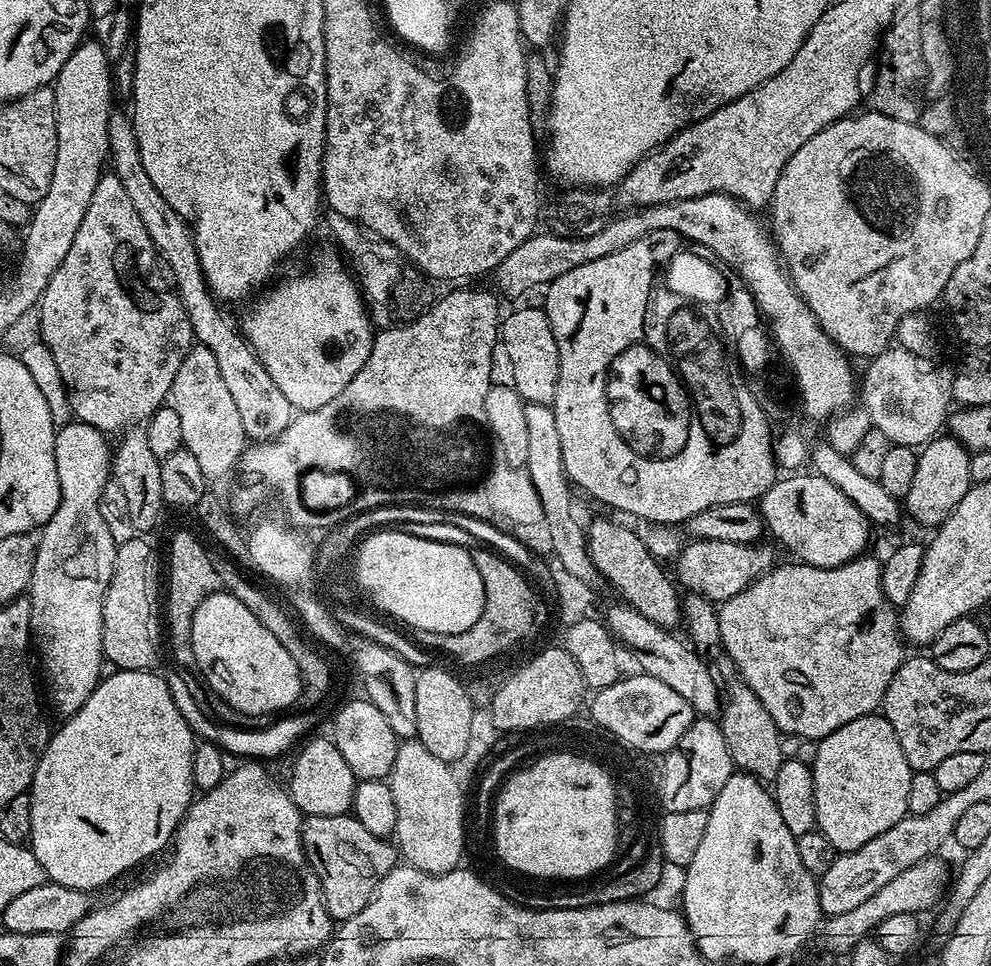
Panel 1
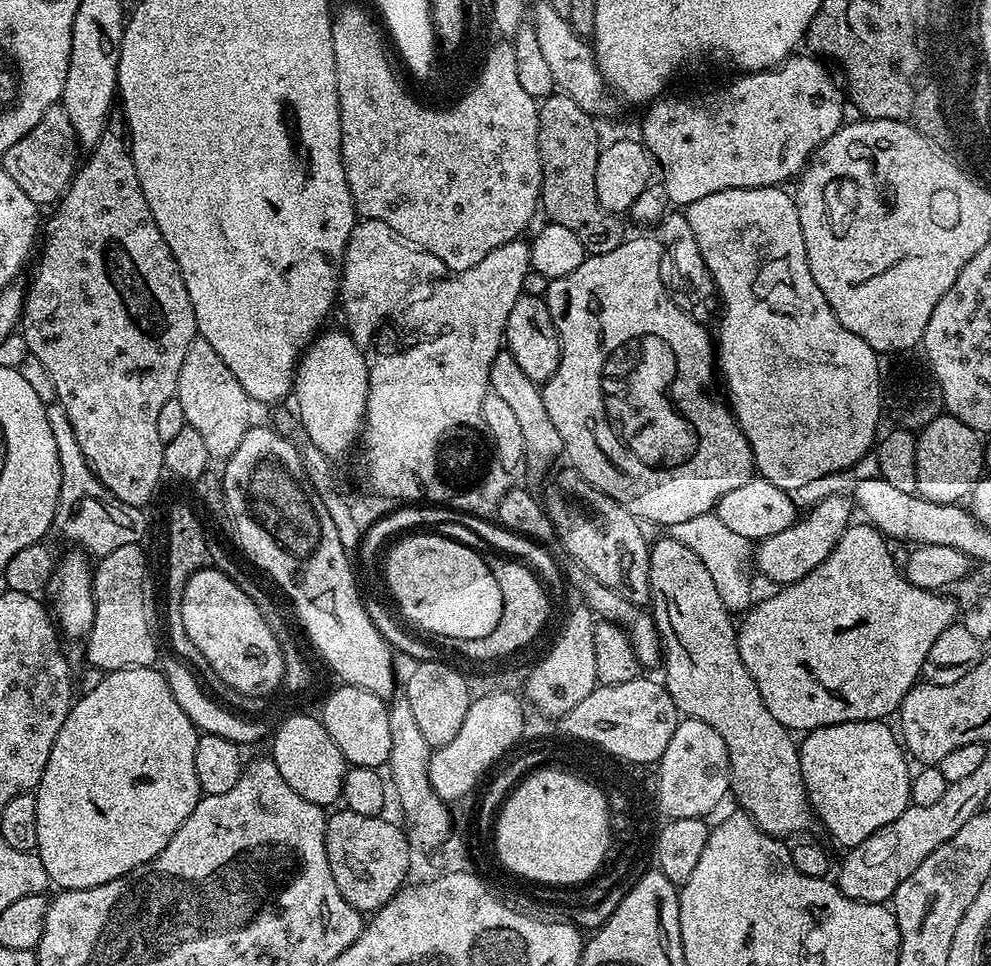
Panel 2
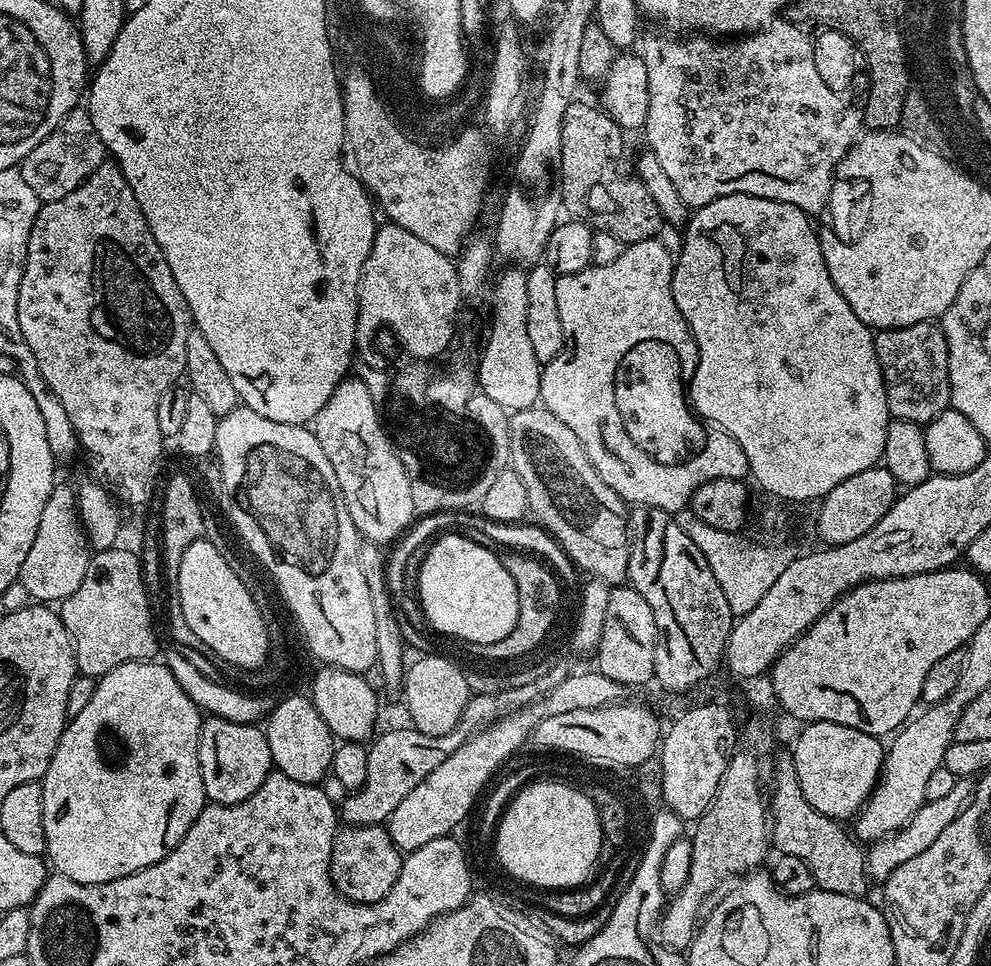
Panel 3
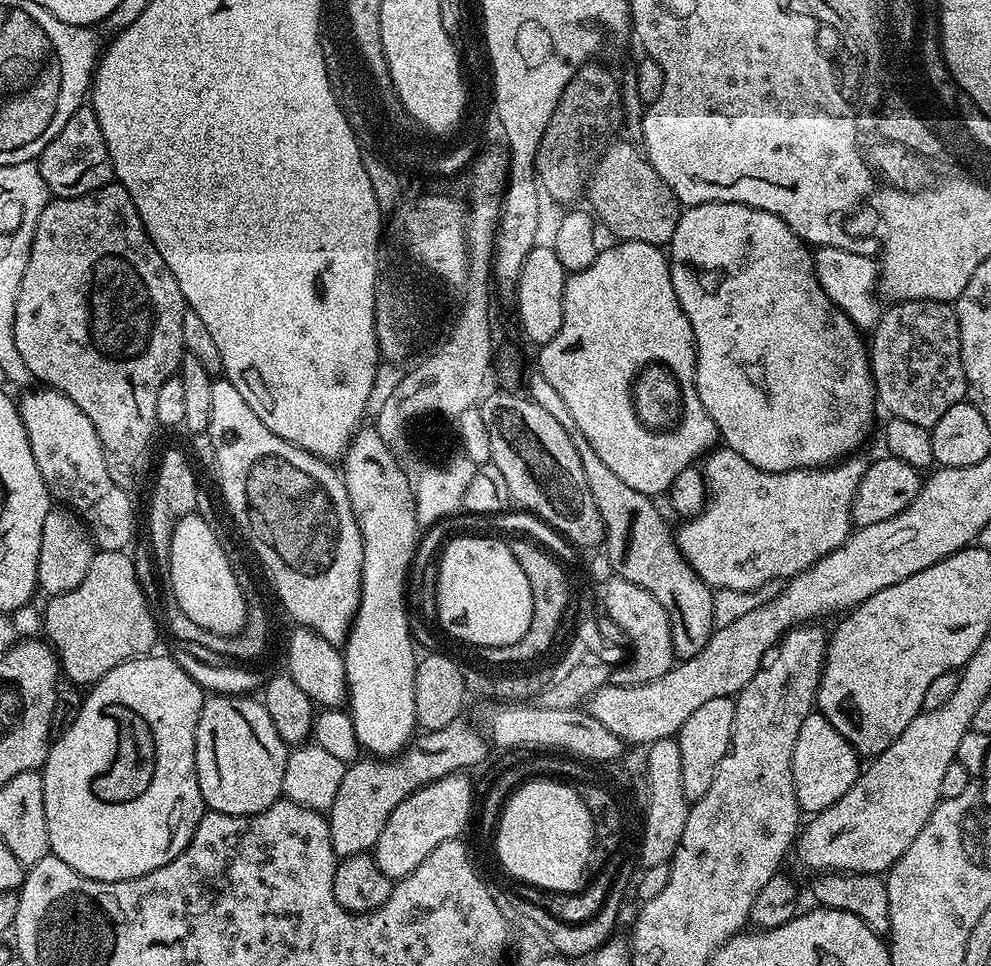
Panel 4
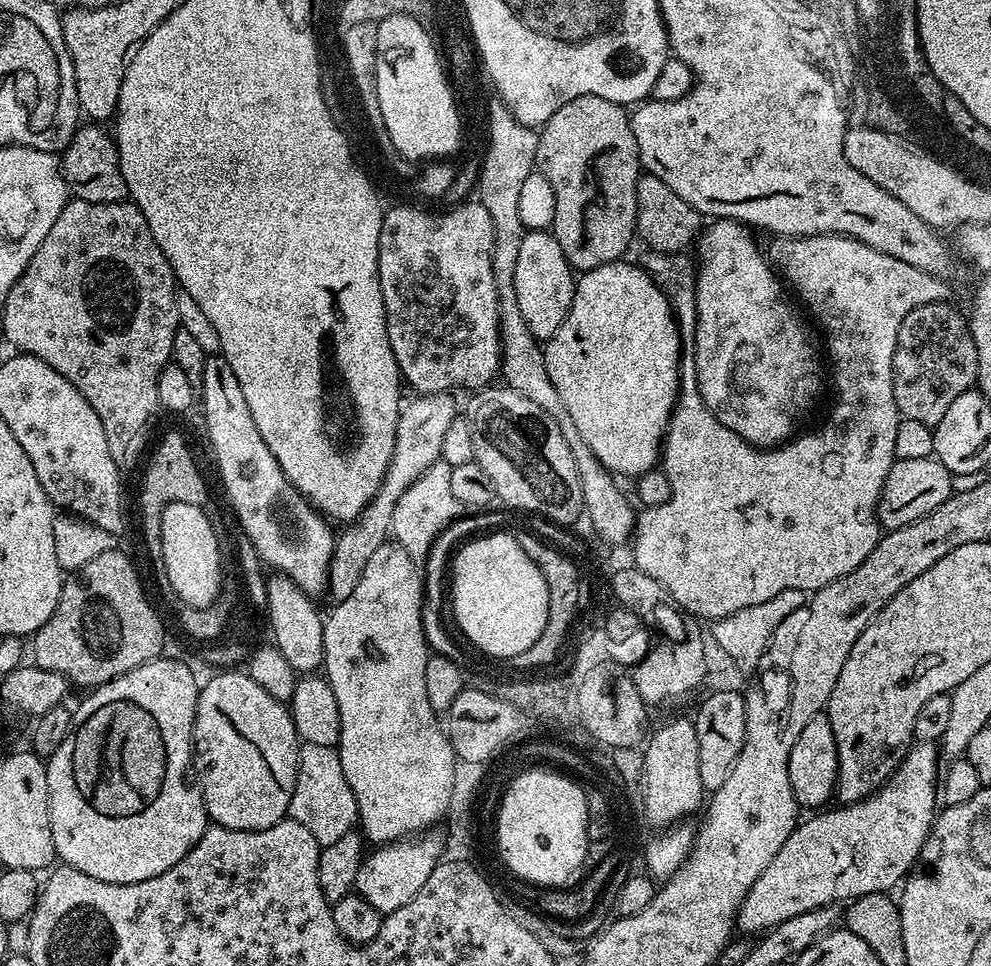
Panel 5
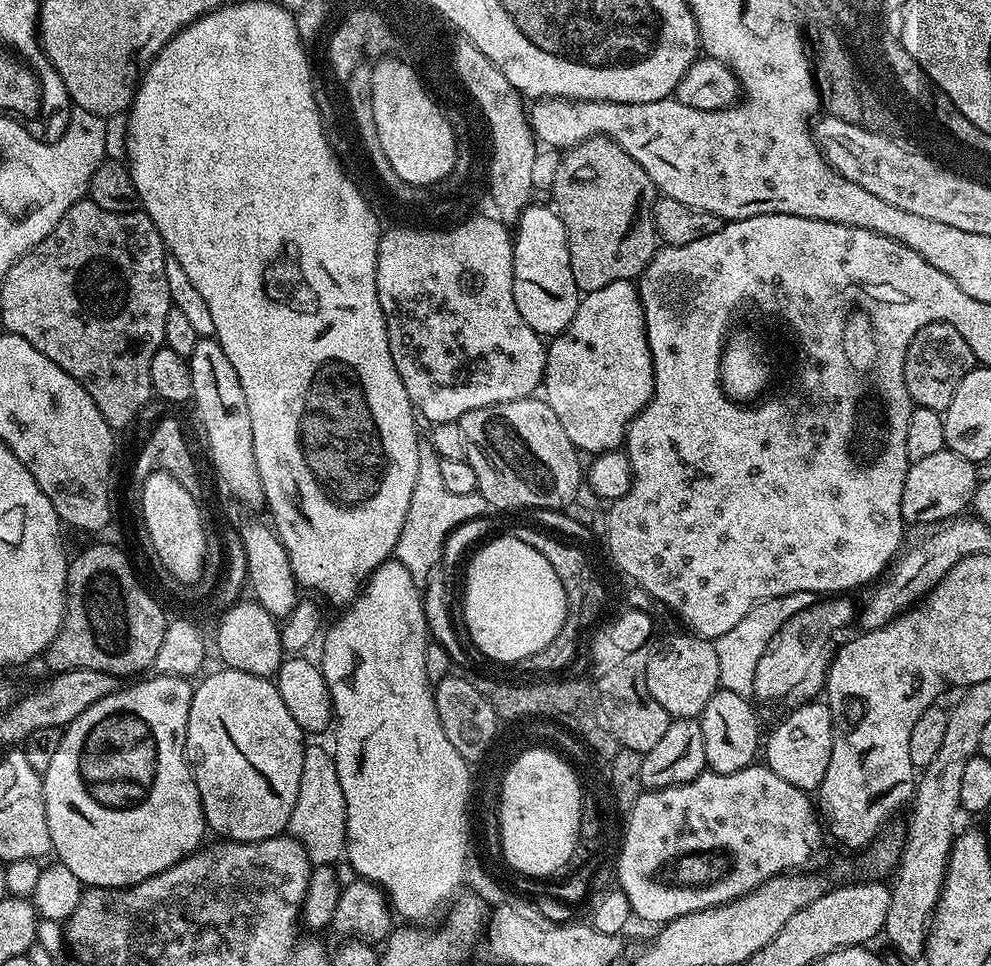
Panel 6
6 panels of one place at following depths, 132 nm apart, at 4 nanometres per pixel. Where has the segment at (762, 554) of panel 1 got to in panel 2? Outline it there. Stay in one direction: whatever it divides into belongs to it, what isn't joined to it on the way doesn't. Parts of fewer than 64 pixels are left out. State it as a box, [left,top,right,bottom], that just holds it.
[754,495,854,586]

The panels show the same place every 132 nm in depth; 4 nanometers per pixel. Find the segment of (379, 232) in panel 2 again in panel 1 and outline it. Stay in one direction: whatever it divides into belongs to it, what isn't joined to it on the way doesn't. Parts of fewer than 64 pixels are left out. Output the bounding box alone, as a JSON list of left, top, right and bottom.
[324,211,403,326]

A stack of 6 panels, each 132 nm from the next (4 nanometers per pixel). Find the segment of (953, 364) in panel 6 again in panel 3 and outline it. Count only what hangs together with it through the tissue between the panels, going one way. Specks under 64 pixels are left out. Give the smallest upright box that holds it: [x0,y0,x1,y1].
[874,320,951,426]

